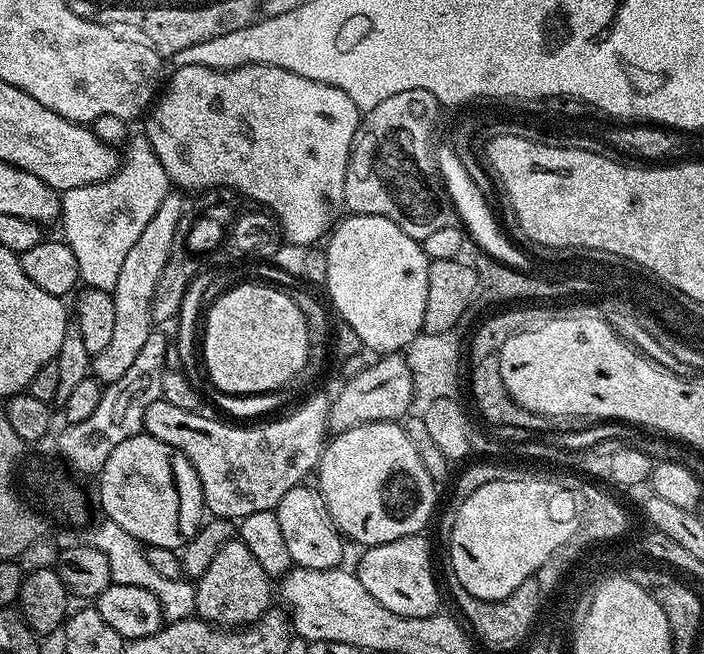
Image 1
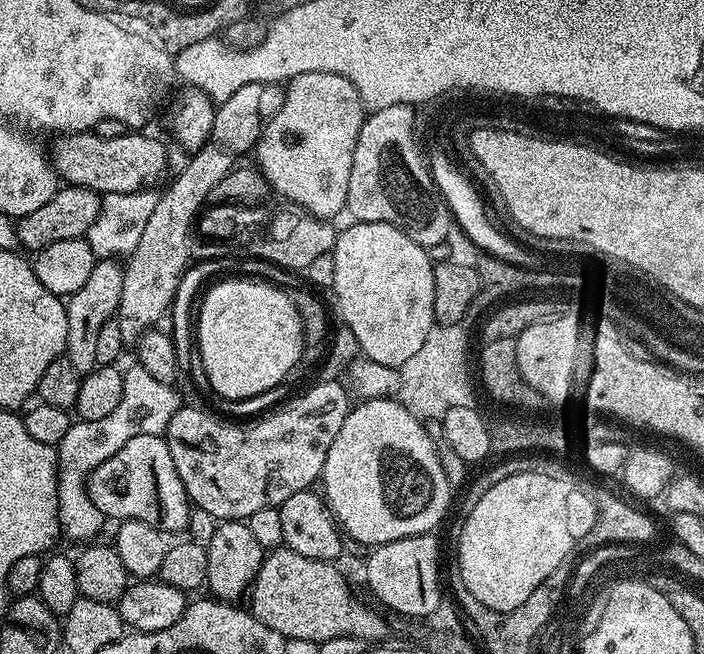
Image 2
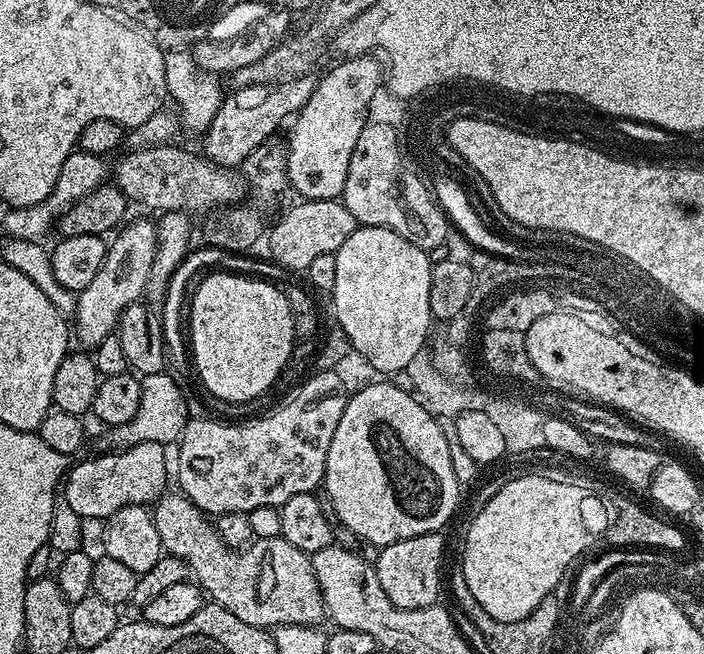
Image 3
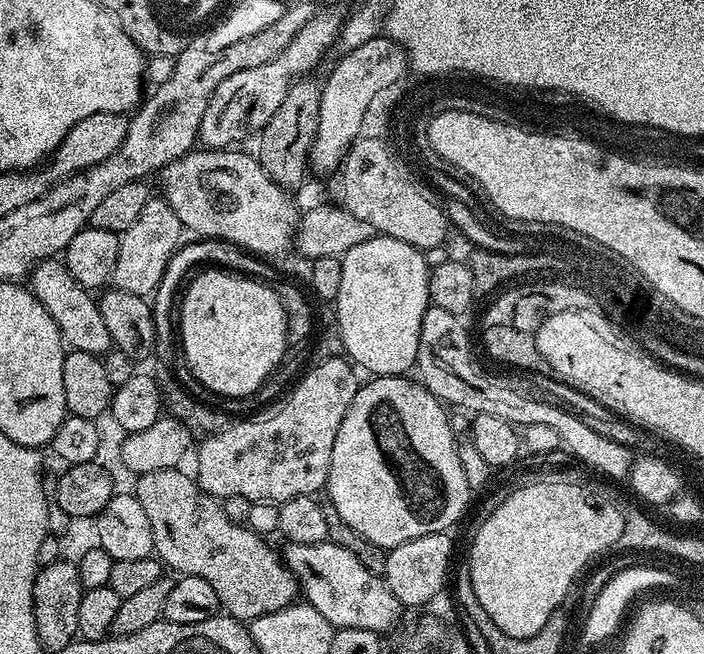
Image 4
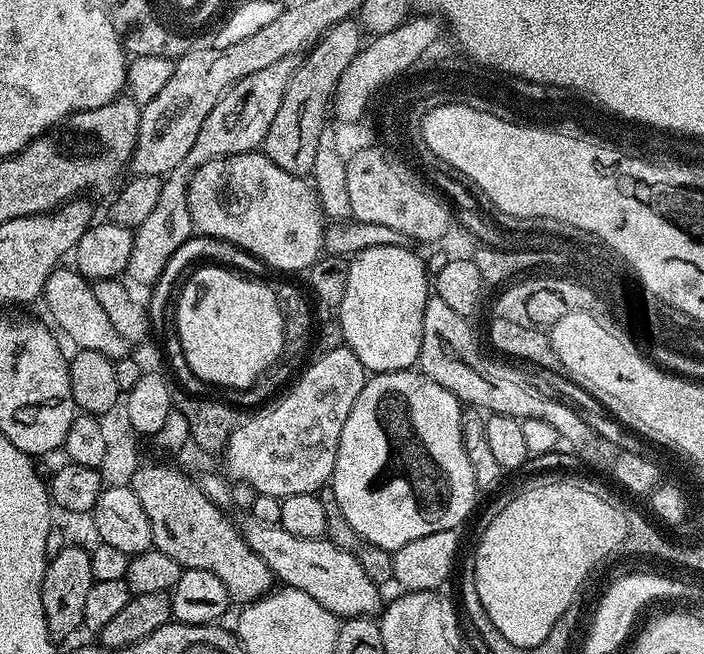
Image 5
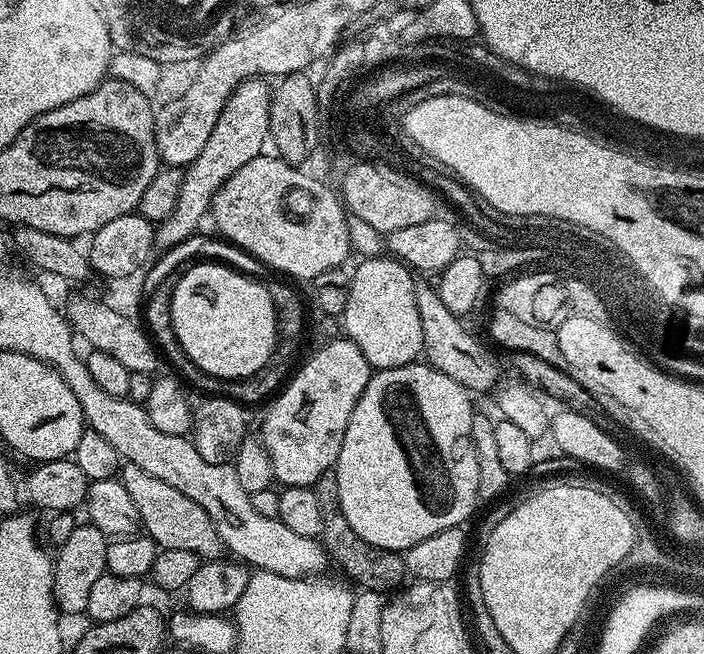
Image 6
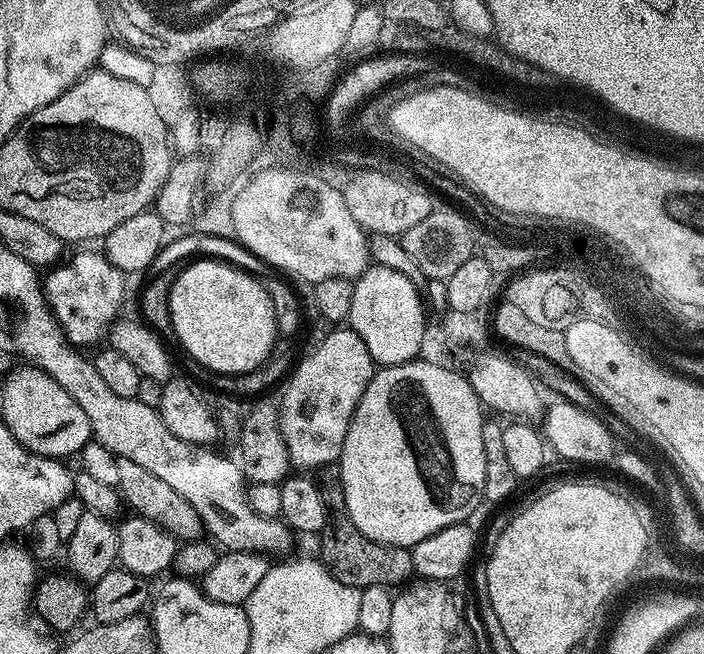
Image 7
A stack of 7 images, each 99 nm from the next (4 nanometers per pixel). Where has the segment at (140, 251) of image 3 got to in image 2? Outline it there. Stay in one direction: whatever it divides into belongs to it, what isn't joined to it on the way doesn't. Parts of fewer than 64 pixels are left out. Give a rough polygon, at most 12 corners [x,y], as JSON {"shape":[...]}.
{"shape":[[99,259],[67,297],[64,355],[81,374],[98,366],[98,330],[119,313],[123,276]]}

